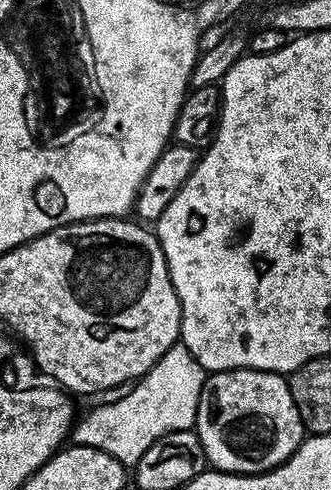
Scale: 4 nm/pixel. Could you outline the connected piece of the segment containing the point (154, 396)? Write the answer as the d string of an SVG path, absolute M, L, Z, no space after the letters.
M176 344L172 348L168 348L168 352L164 352L164 356L160 356L158 363L125 391L127 394L119 402L106 402L103 406L88 411L83 418L81 415L75 421L72 427L73 445L100 448L104 452L108 452L108 456L116 456L116 460L120 460L122 465L127 468L137 466L140 456L144 456L144 452L148 452L150 445L160 436L177 430L195 429L194 421L198 415L200 392L204 388L207 377L207 371L202 369L202 365L194 359L192 352L188 352L186 346Z

